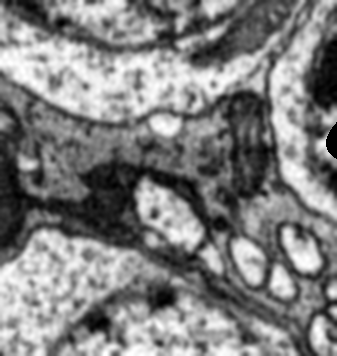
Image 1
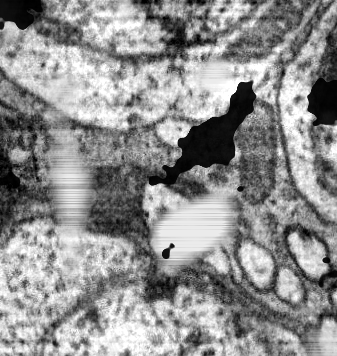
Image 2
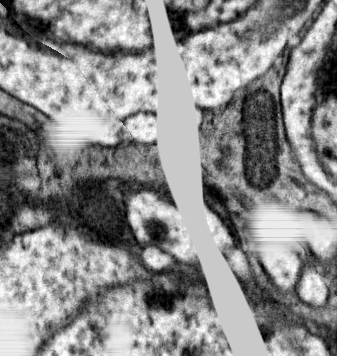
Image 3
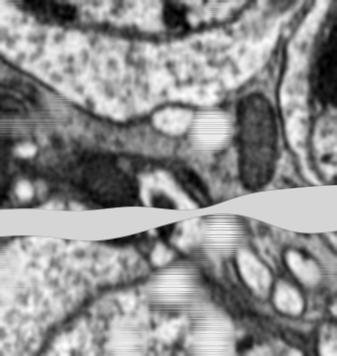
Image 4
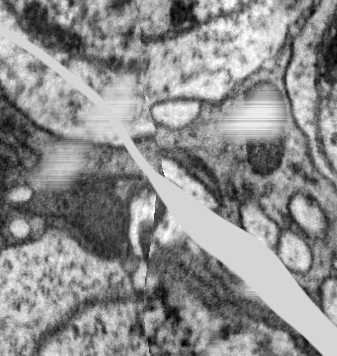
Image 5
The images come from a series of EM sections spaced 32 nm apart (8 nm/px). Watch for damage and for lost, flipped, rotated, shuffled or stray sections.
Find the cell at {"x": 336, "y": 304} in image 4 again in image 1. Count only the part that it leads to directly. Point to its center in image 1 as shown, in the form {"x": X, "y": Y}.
{"x": 336, "y": 290}

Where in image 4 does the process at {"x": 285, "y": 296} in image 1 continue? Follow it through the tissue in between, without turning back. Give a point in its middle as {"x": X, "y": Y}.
{"x": 286, "y": 298}

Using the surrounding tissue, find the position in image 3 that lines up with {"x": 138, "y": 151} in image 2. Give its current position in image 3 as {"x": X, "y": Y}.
{"x": 124, "y": 166}

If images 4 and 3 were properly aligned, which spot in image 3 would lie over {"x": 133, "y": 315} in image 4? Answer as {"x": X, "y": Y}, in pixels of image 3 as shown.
{"x": 132, "y": 312}

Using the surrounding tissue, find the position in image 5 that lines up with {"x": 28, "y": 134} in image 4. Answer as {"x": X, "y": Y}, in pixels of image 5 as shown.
{"x": 21, "y": 181}

